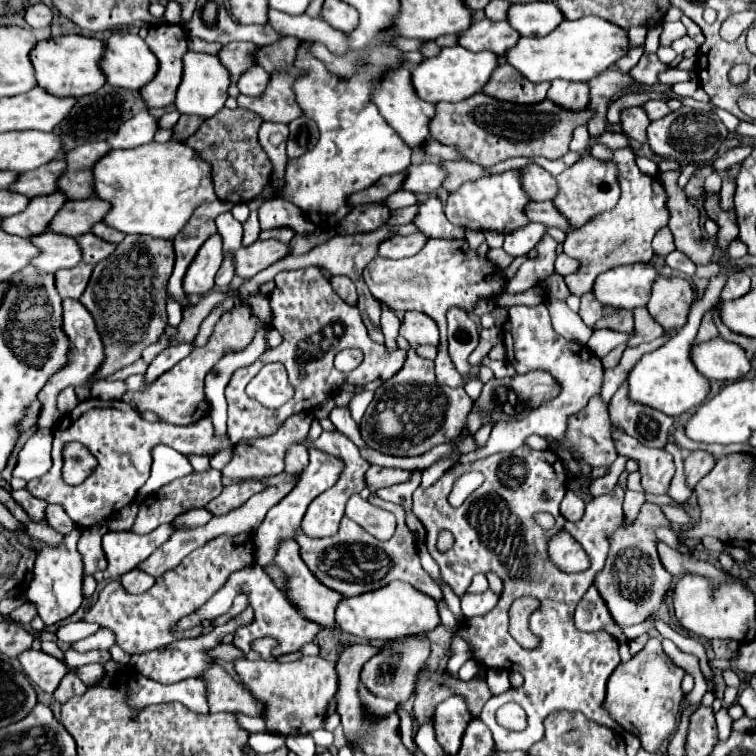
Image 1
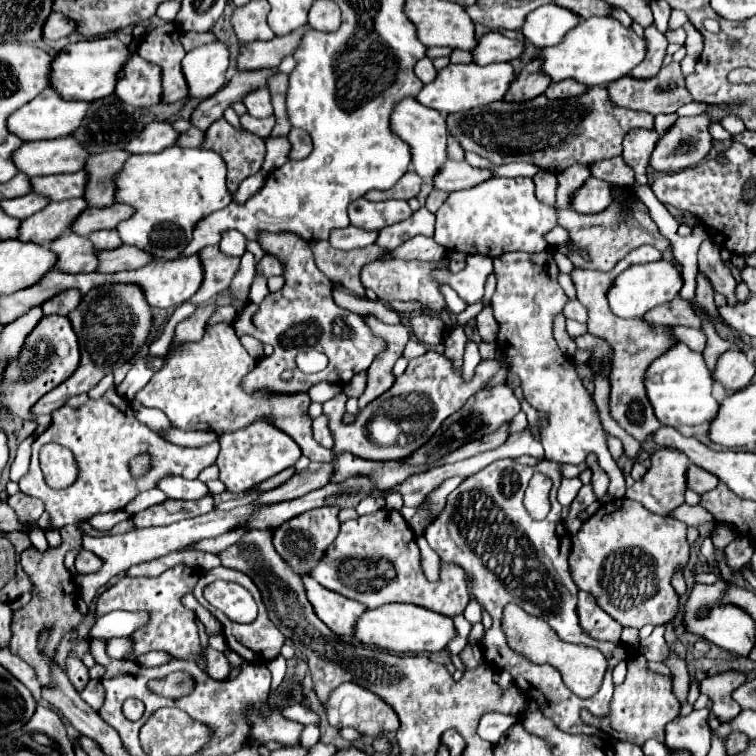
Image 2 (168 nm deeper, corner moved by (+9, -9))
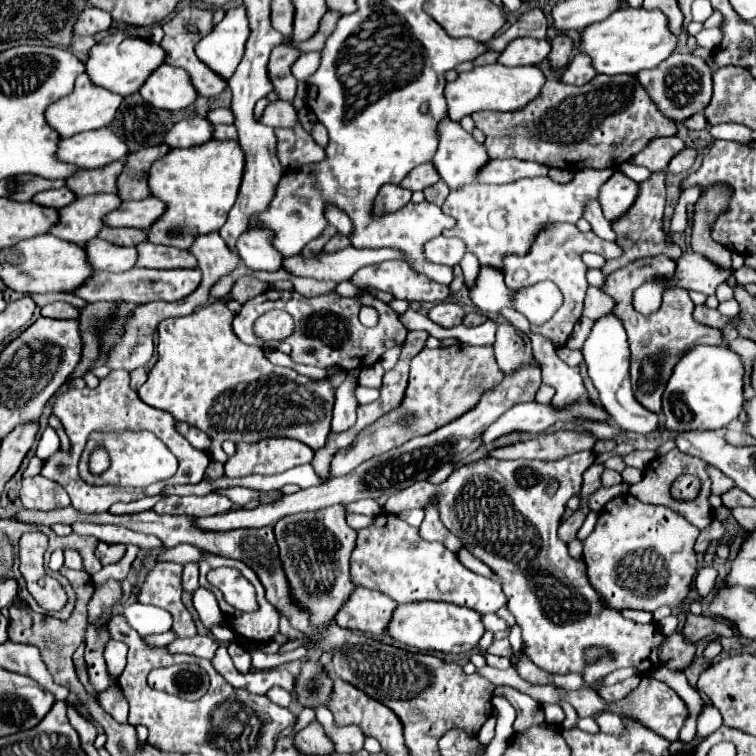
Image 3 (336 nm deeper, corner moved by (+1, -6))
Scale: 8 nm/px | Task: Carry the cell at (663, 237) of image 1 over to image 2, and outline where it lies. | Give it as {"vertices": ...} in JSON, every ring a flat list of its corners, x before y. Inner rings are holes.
{"vertices":[[631,194,627,198,613,200,613,204,599,214,585,216,585,214,577,214,575,210,559,210,559,226,569,230,571,242,579,248,585,248,591,256,591,260,585,262,583,258,571,254,569,258,577,268,611,270,623,256,627,256,631,250,643,244,651,244,661,252,665,252,671,246,669,240,659,232,657,224,651,220,647,206,637,196,631,196]]}

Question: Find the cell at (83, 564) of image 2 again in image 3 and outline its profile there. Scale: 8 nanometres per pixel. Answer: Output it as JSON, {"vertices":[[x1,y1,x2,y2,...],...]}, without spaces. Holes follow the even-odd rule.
{"vertices":[[99,543,95,549,95,557,103,563,103,565,111,565,117,563,125,553,123,545,107,545,107,543]]}

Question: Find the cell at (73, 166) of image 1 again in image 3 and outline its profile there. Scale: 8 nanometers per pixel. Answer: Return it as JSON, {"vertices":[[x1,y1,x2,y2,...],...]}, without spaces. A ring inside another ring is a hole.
{"vertices":[[155,145,155,147,143,149,143,151,127,153,123,171,119,175,119,191,117,191,117,195,123,201,145,199,149,195,149,187,147,187,149,167,151,167,151,163,155,159,159,159,167,151,169,151,167,145]]}

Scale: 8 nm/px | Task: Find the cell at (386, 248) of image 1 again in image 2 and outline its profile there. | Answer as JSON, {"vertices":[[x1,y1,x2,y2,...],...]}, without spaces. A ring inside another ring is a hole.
{"vertices":[[415,236,407,240,403,246,393,250,395,258,403,260,421,260,421,262,439,262,447,256,447,248,439,246,433,238,427,236]]}

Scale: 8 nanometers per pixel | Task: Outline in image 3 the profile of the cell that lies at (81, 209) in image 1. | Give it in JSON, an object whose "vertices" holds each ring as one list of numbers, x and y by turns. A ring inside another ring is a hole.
{"vertices":[[147,197,141,201,125,201,117,211,111,211,107,219,103,219,109,227,137,227,147,229,155,219,163,213,163,203,157,197]]}

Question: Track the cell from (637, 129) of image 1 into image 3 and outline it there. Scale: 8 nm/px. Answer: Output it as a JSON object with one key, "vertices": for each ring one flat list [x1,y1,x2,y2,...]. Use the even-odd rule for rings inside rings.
{"vertices":[[677,135,651,139,651,143,647,143,647,147,643,151,639,151,639,155,633,155,629,159,629,163,647,167,651,173,657,173,657,171,663,171,667,167,667,163,671,161,671,157,677,155,683,147,685,147,685,143]]}

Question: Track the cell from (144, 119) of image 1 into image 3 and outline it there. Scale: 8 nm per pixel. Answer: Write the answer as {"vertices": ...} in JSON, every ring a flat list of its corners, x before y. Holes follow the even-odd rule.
{"vertices":[[189,117,175,123,175,127,167,131,163,143,169,147,193,147,193,145,209,141,211,133,213,133,213,125,207,119]]}

